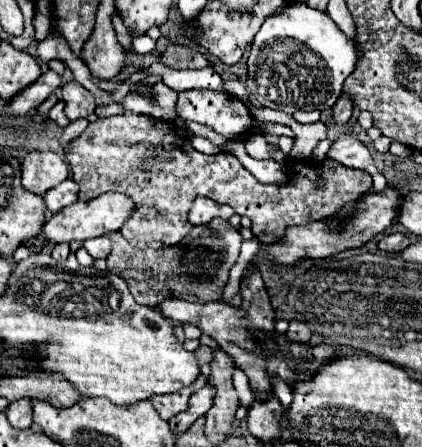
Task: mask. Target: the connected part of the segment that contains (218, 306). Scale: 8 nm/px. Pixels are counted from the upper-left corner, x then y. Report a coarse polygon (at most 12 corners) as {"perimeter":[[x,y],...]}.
{"perimeter":[[255,265],[239,309],[167,299],[159,311],[191,323],[241,367],[253,393],[271,375],[289,385],[335,357],[331,345],[293,343]]}

